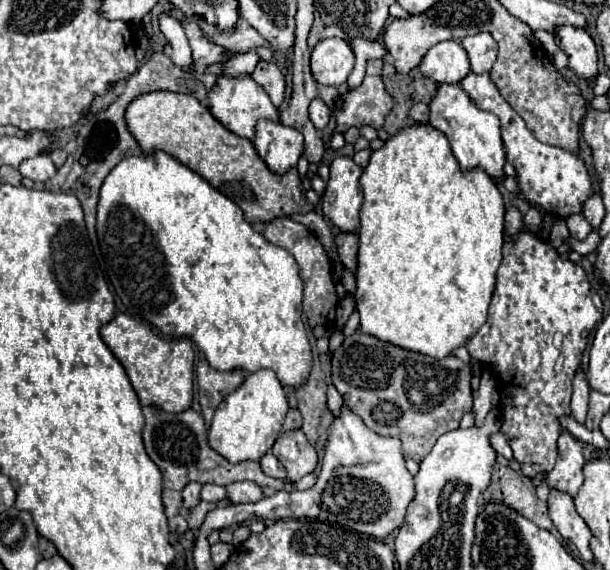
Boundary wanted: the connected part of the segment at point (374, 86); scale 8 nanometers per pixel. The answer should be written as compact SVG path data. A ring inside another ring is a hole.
M369 60L367 74L359 88L339 94L341 108L335 108L335 132L347 132L351 126L373 126L379 130L385 122L385 116L395 106L395 98L385 90L381 80L383 60Z

